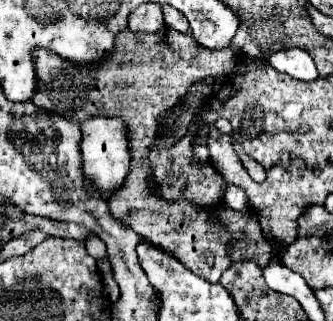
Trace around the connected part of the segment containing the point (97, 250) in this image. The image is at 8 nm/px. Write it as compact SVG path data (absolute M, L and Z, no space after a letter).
M89 236L87 242L85 242L85 248L87 248L87 254L93 256L95 260L101 260L107 256L107 250L105 250L105 244L97 238L97 236Z

